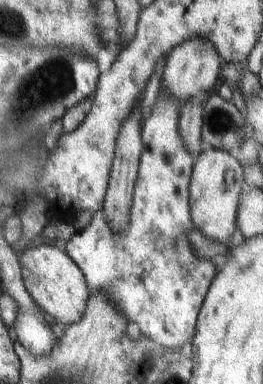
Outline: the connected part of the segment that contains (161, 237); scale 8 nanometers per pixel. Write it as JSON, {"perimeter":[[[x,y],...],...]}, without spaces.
{"perimeter":[[[159,95],[150,117],[144,123],[141,131],[143,149],[127,227],[120,232],[113,232],[103,217],[103,211],[98,210],[85,229],[68,239],[65,250],[85,275],[89,291],[104,292],[115,303],[117,310],[124,312],[128,323],[133,321],[142,335],[172,351],[181,349],[184,343],[191,341],[207,289],[217,274],[217,268],[211,260],[200,261],[187,243],[187,233],[194,227],[189,204],[194,159],[184,147],[179,134],[179,113],[178,103],[168,95]]]}

